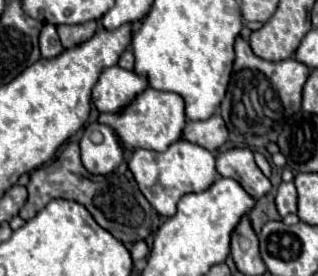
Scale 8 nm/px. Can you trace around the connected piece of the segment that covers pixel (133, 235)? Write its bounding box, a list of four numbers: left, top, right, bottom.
[19,142,161,244]

